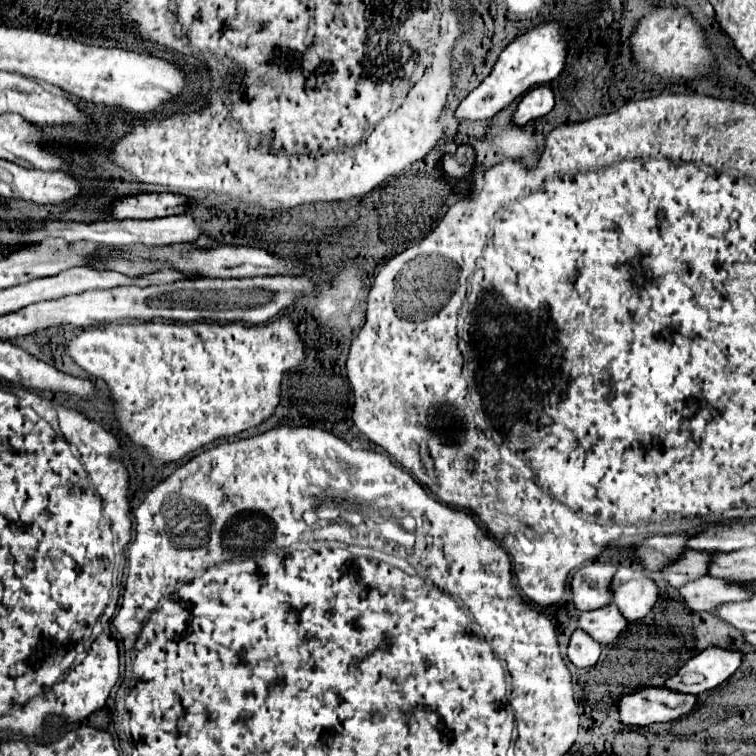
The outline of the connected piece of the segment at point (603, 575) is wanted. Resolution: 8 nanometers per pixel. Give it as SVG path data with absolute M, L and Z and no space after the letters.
M595 560L583 564L569 582L569 588L573 592L573 606L583 612L609 604L609 580L613 578L615 570L617 566L611 562Z

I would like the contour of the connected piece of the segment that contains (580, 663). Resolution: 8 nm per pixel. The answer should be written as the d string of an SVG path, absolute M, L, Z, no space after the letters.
M575 630L571 636L571 642L569 642L567 656L577 668L591 668L597 664L601 650L603 650L601 644L593 642L593 638L585 636L585 632Z

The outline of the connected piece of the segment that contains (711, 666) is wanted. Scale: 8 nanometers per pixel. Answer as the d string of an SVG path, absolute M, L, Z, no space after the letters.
M711 646L711 648L691 656L679 668L679 672L675 676L665 680L663 688L671 690L671 692L697 696L701 692L707 692L707 690L719 686L739 666L741 666L741 654L739 652Z

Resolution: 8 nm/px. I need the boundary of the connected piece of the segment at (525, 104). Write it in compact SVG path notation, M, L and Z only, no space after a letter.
M547 86L531 88L531 90L521 98L521 102L517 104L511 120L513 120L515 126L525 126L525 124L529 124L531 120L537 120L537 118L545 116L547 112L551 112L553 104L555 104L555 98L553 98L551 88L547 88Z

